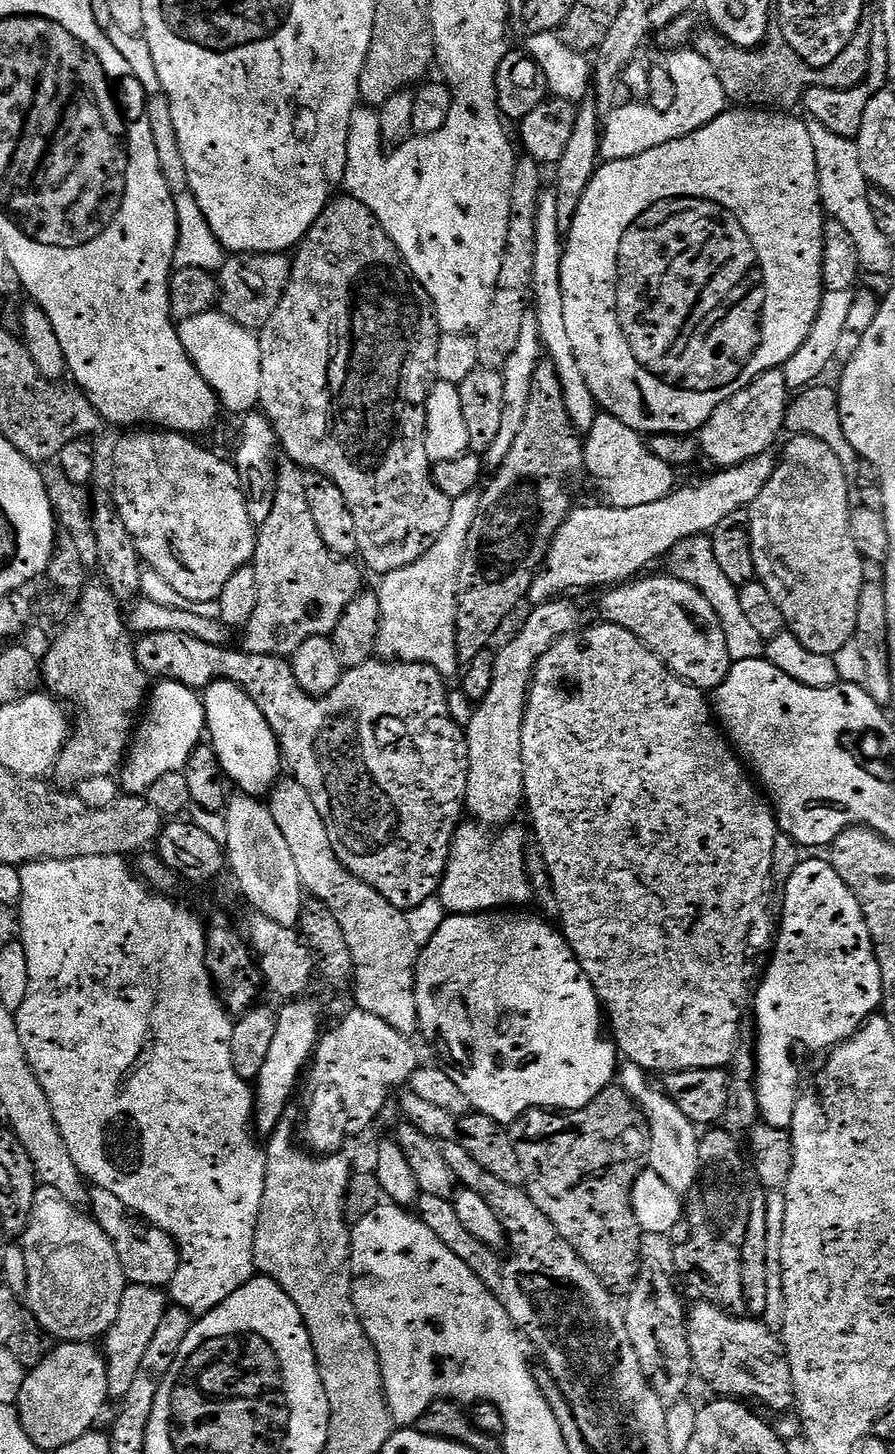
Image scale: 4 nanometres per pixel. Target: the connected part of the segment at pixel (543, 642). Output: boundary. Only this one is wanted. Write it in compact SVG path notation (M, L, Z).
M557 598L535 605L524 625L504 649L495 653L494 680L490 692L475 705L472 720L466 726L466 778L463 807L477 825L504 826L524 804L524 776L520 773L520 731L528 685L542 653L560 636L568 636L581 627L580 612L568 601Z

